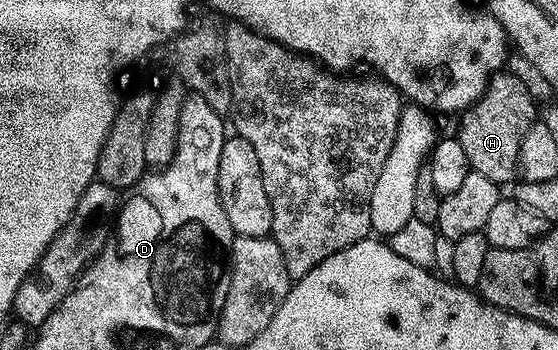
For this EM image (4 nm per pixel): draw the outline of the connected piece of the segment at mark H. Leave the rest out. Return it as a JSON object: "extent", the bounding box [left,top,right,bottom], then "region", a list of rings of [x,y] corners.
{"extent":[455,70,539,186],"region":[[[502,70],[490,76],[489,85],[485,88],[484,94],[470,108],[460,113],[461,129],[455,132],[455,138],[463,146],[463,151],[467,153],[470,169],[483,174],[483,178],[491,178],[491,182],[495,182],[498,186],[505,186],[505,183],[508,185],[518,175],[519,146],[523,142],[523,134],[527,134],[527,130],[538,119],[539,108],[536,107],[538,105],[531,94],[527,92],[526,87],[519,82],[519,78],[513,77],[509,71]]]}

